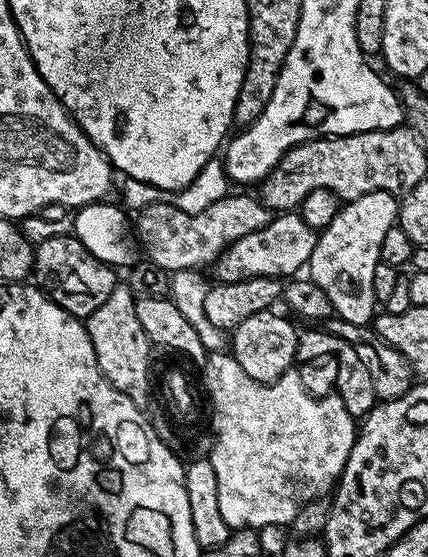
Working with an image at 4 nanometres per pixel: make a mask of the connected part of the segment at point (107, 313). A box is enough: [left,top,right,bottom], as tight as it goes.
[84,286,155,409]

